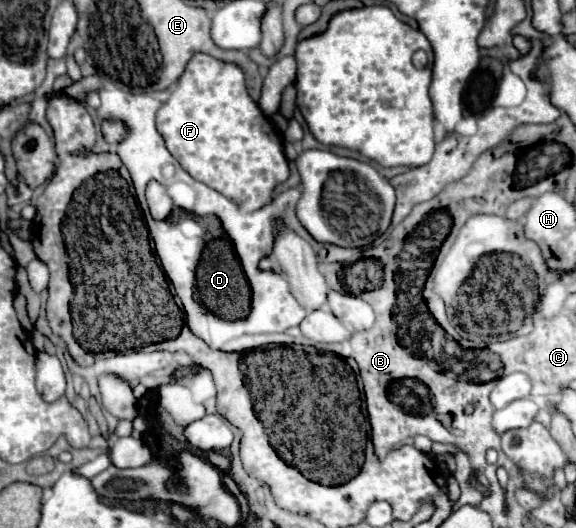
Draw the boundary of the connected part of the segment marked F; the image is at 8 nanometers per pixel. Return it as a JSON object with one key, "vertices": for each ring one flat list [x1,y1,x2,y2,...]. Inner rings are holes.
{"vertices":[[196,53,190,59,170,99,156,115,156,129,186,173,236,201,244,211,264,207,272,189,290,175,282,137,248,95,244,71,206,53]]}

